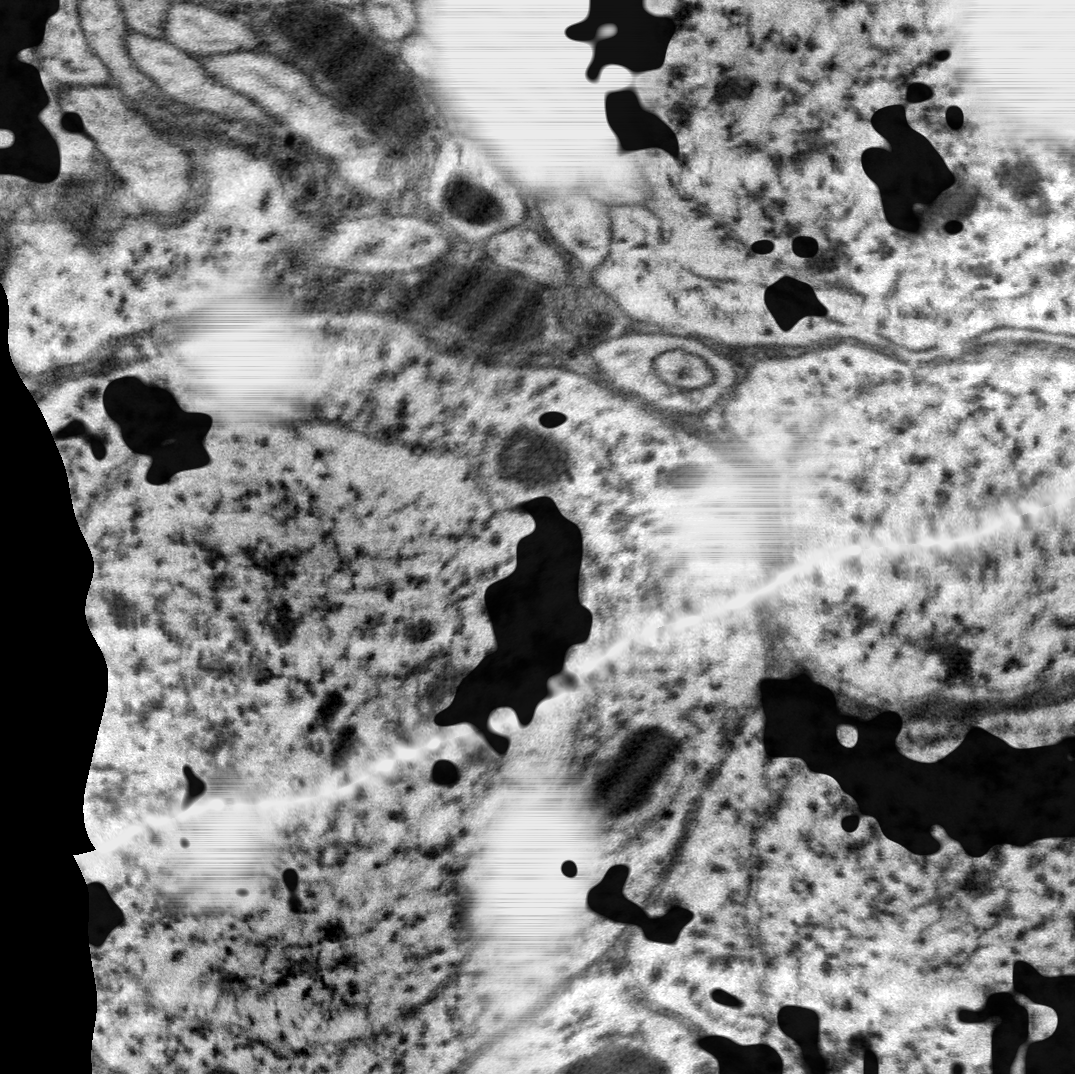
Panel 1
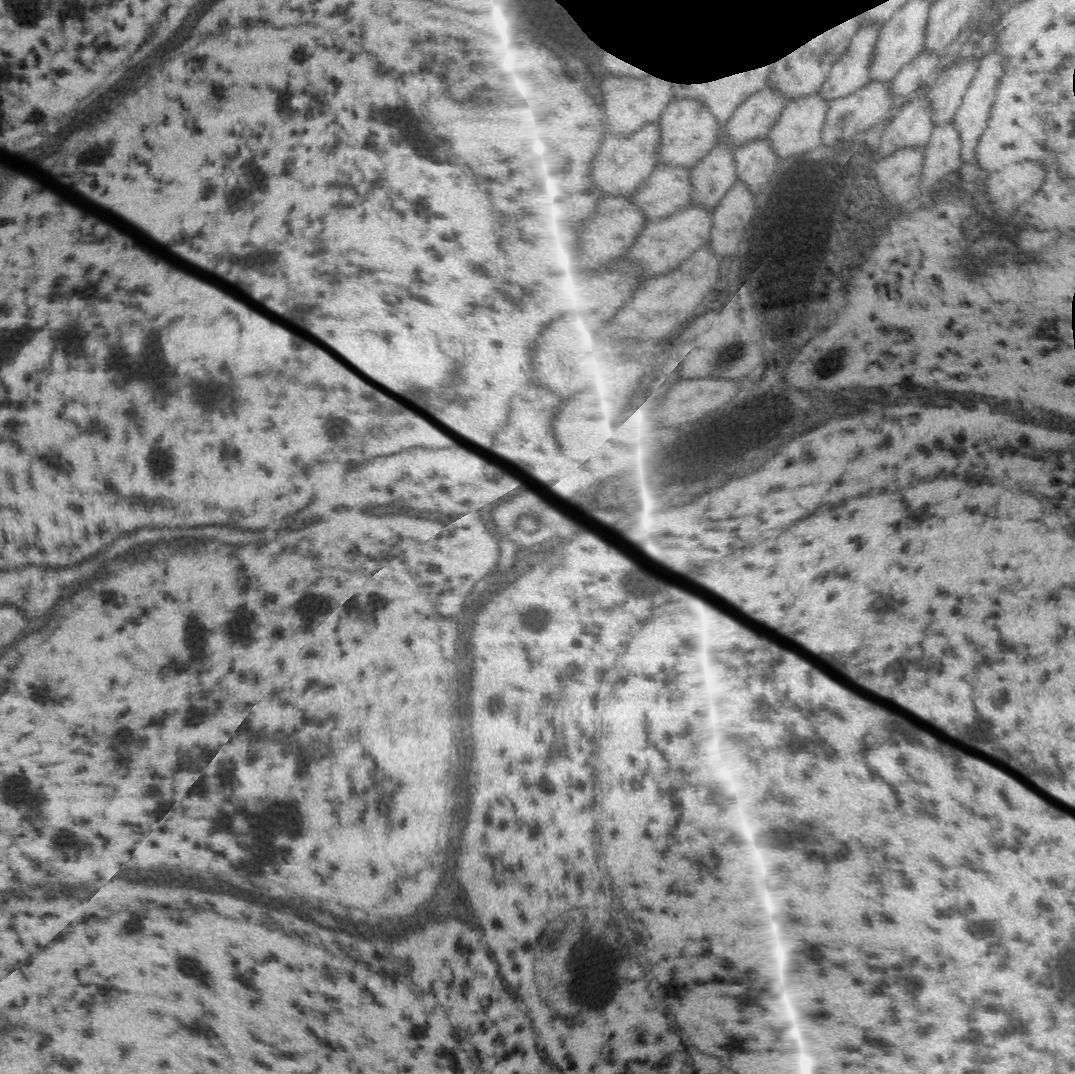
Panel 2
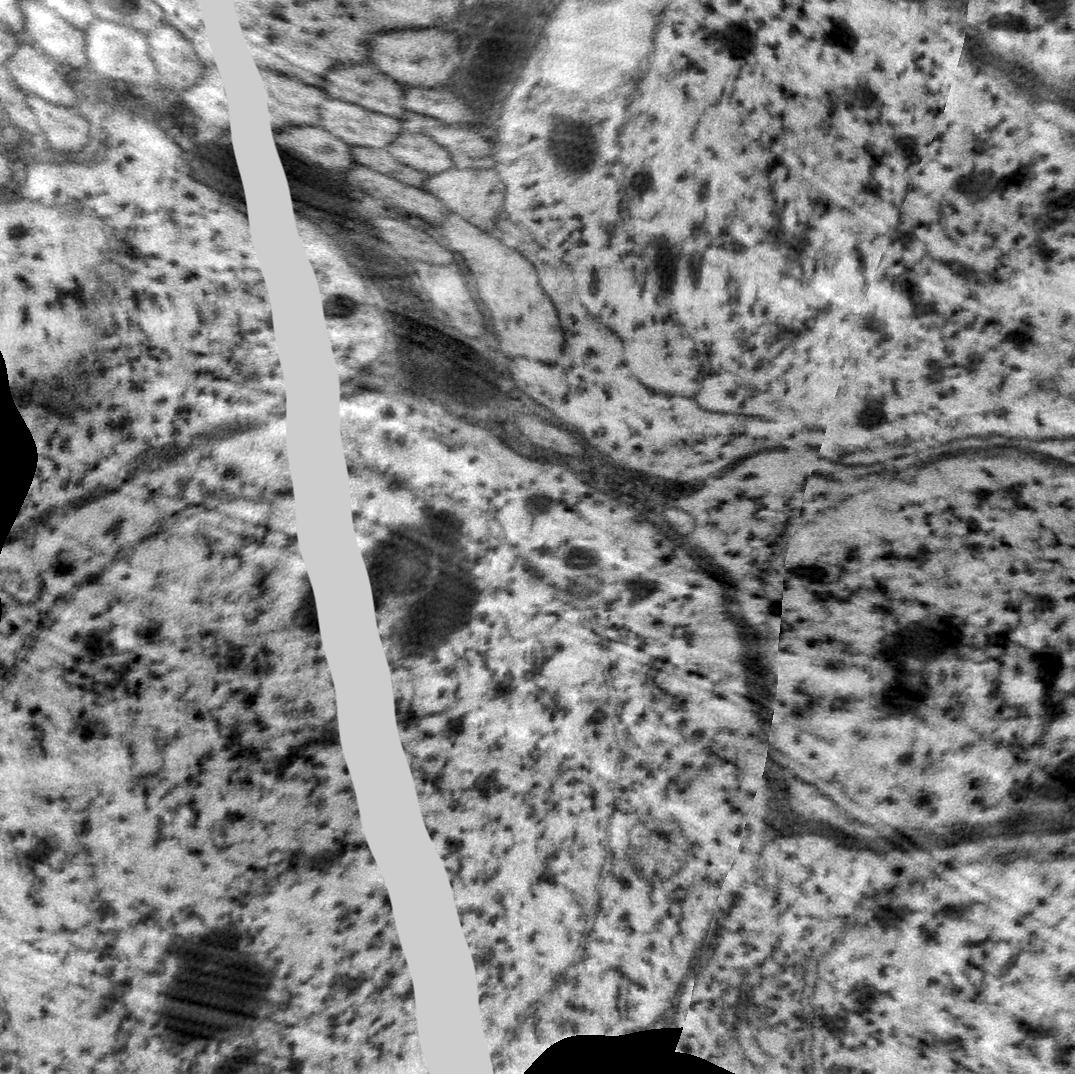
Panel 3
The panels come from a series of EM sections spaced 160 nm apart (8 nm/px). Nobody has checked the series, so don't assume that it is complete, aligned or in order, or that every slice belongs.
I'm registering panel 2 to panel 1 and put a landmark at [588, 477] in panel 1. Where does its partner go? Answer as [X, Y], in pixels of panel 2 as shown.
[616, 598]

